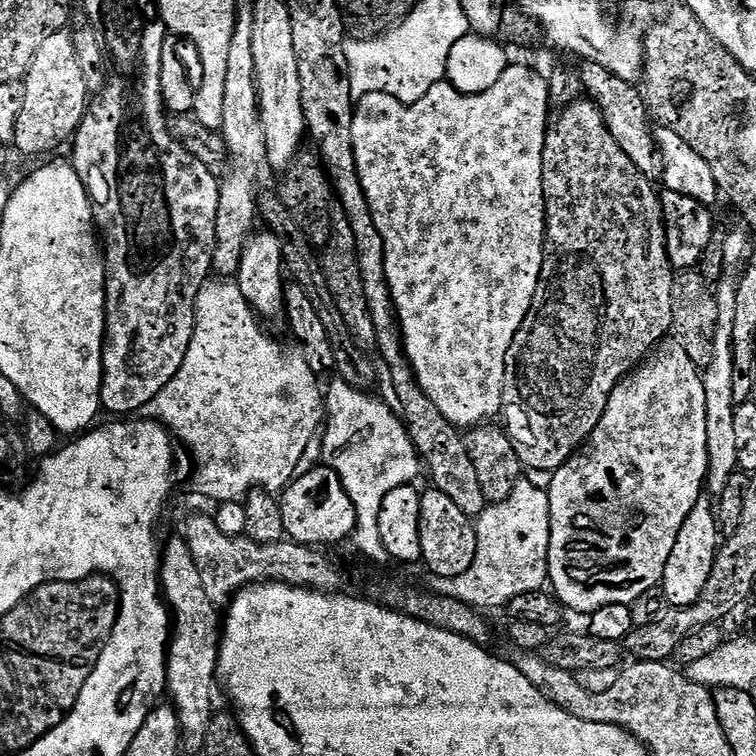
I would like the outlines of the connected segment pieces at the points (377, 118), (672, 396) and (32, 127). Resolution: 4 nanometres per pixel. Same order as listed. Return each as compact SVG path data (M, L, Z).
M516 62L509 63L502 78L498 78L498 82L494 82L494 86L490 86L490 90L482 94L464 96L454 90L452 84L441 82L430 87L429 93L413 104L403 104L386 93L366 94L361 100L355 101L352 118L354 158L358 162L358 178L362 178L362 190L366 190L366 198L374 214L374 226L378 226L382 234L386 256L386 282L390 286L396 316L400 320L404 352L408 355L408 361L422 390L434 402L434 406L438 406L438 410L446 414L448 421L461 430L472 429L501 415L510 342L514 342L514 334L518 334L522 322L526 322L526 314L530 314L530 306L538 290L544 261L544 241L548 230L548 211L544 205L542 182L544 143L550 127L548 112L550 113L547 79L540 77L534 69Z
M665 338L631 372L621 378L618 386L614 386L598 426L594 426L594 430L588 435L586 447L577 451L576 455L569 458L562 467L551 473L552 485L547 485L546 488L550 502L548 578L551 591L561 605L565 609L573 608L576 612L591 614L604 606L615 604L631 606L642 594L653 591L664 579L666 562L670 562L670 550L674 550L674 542L678 542L678 530L682 530L682 522L686 522L690 510L694 510L696 503L702 499L707 478L706 395L703 390L702 372L694 362L690 362L690 357L679 340Z
M71 31L50 34L50 38L38 46L38 54L34 54L23 82L26 98L22 112L18 114L14 148L24 156L44 156L75 137L90 103L90 93L86 78L82 78L82 69L78 66Z

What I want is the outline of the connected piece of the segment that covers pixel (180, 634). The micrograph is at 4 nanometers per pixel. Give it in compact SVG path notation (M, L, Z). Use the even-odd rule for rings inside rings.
M183 538L165 543L162 548L160 562L160 582L162 595L170 609L171 619L174 621L174 635L168 646L168 683L167 695L172 695L171 707L176 710L176 717L180 719L182 744L185 749L192 752L201 751L204 748L206 730L210 726L214 715L212 708L212 687L217 687L216 663L220 657L220 638L222 635L222 616L210 602L206 595L206 589L202 586L202 574L198 574L198 566L194 564L194 558L188 549L188 542Z

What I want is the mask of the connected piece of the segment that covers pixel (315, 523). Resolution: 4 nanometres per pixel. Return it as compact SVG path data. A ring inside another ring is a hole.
M317 466L297 475L279 497L287 539L309 546L328 546L331 540L344 540L356 530L356 511L333 468Z

